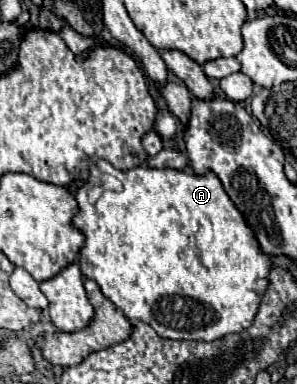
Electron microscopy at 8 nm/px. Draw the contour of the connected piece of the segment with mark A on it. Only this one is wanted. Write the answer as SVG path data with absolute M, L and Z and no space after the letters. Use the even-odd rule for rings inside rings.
M107 161L91 167L89 181L77 191L79 213L75 227L85 233L85 247L77 255L81 273L95 279L103 295L111 299L131 321L151 325L165 339L213 341L227 333L247 329L267 291L271 257L259 251L259 243L241 211L231 203L215 173L195 175L177 169L135 167L119 171ZM101 175L113 175L123 183L123 191L105 189L95 203L89 203L89 189L97 187Z

